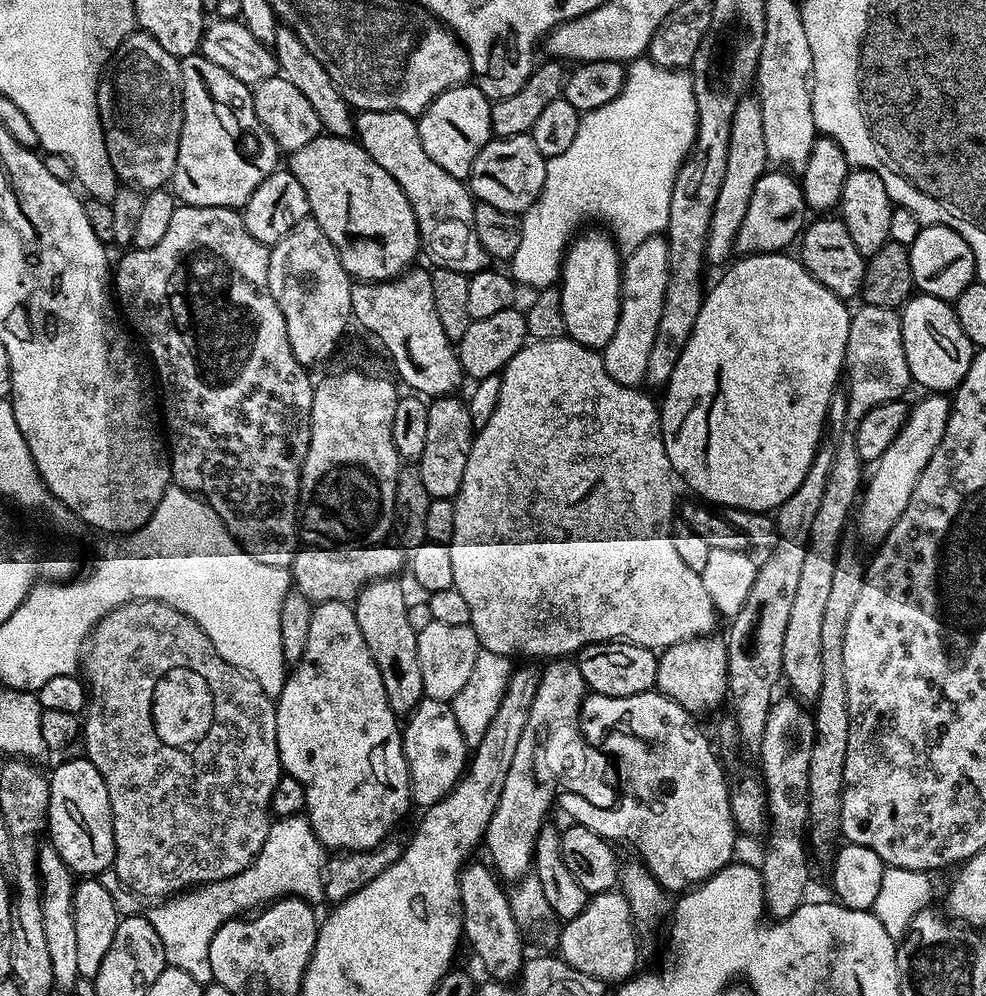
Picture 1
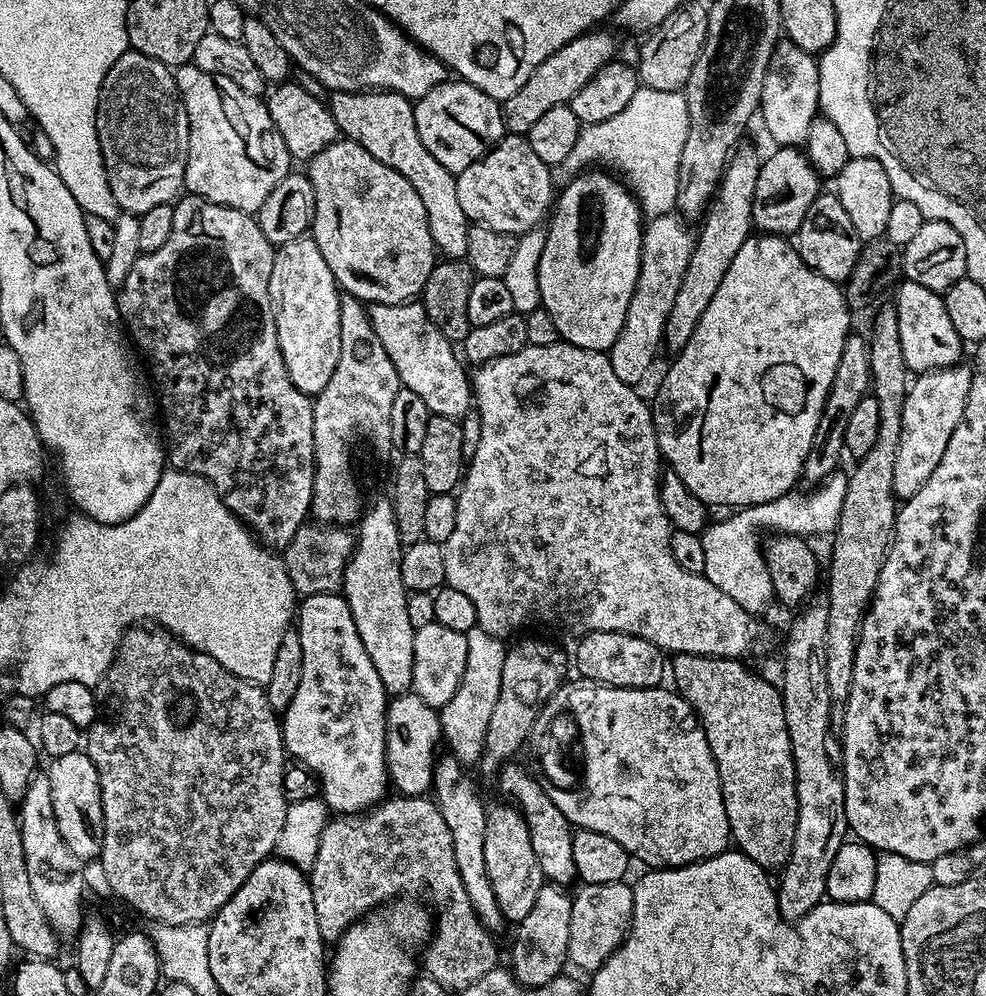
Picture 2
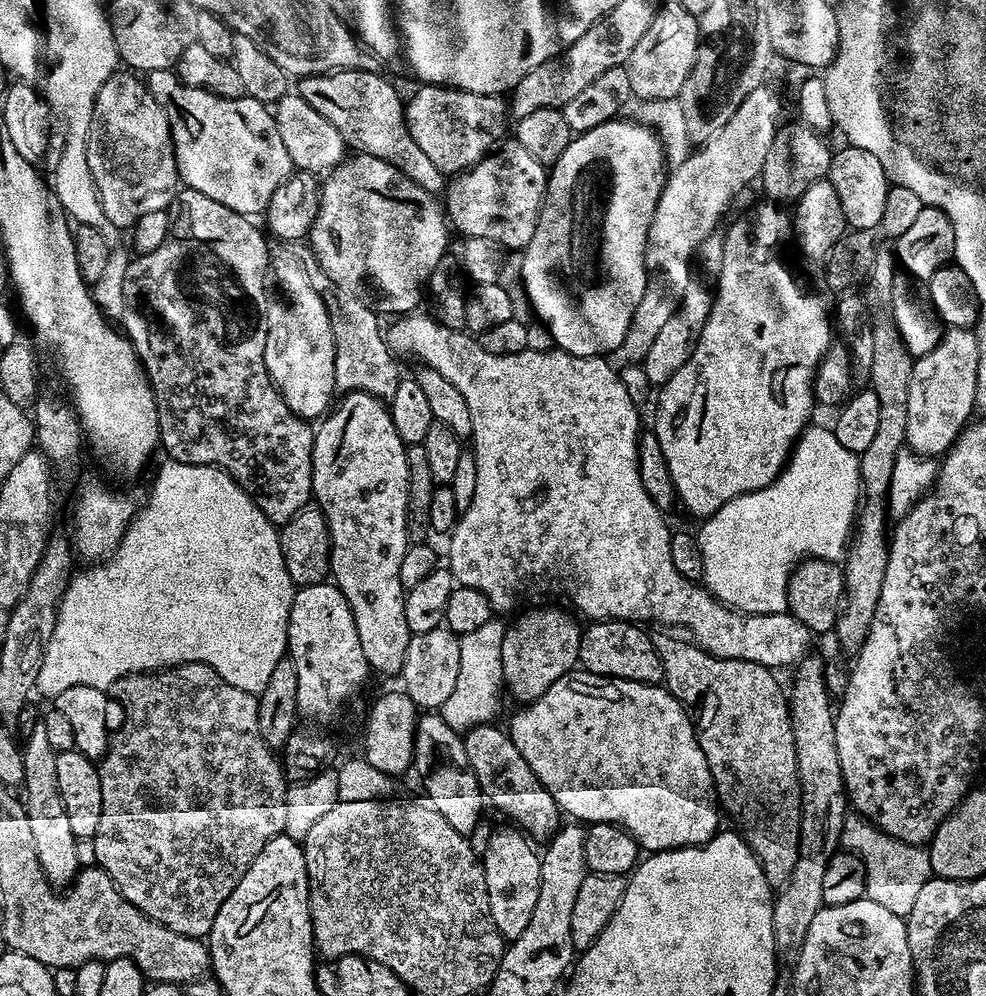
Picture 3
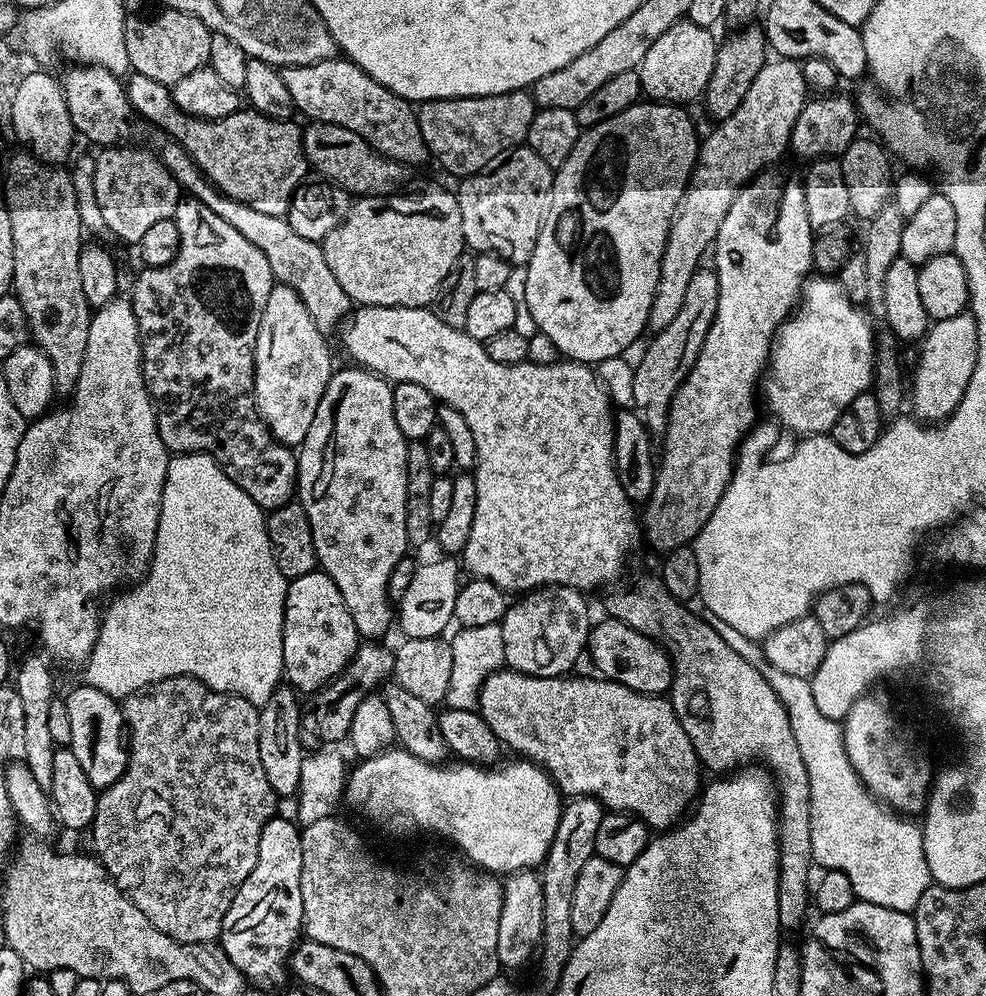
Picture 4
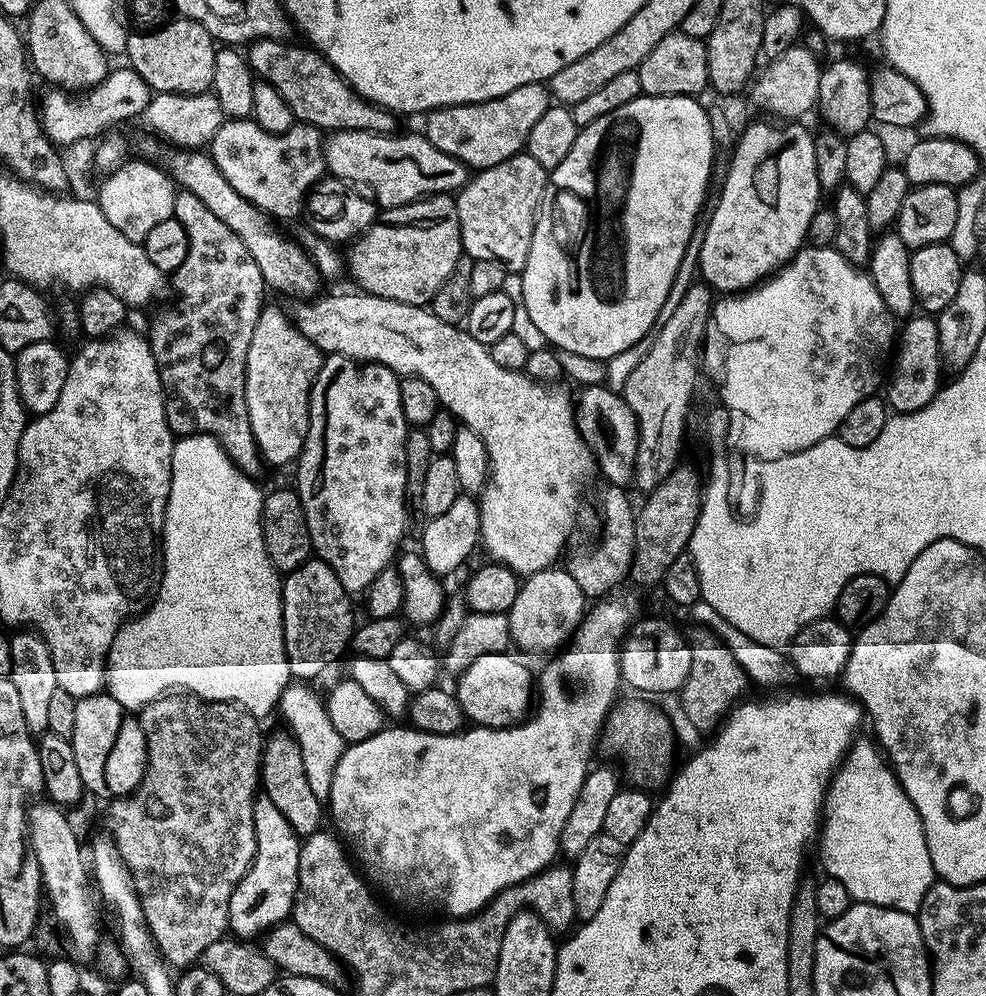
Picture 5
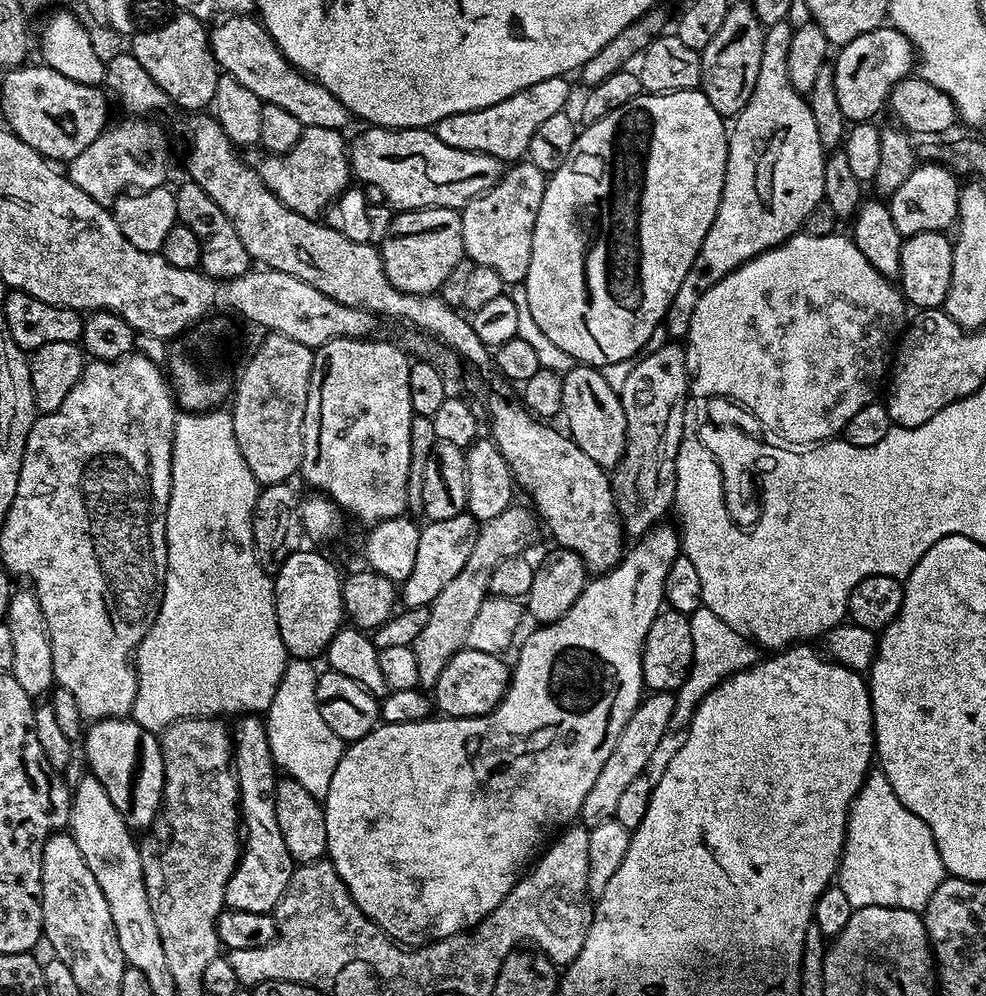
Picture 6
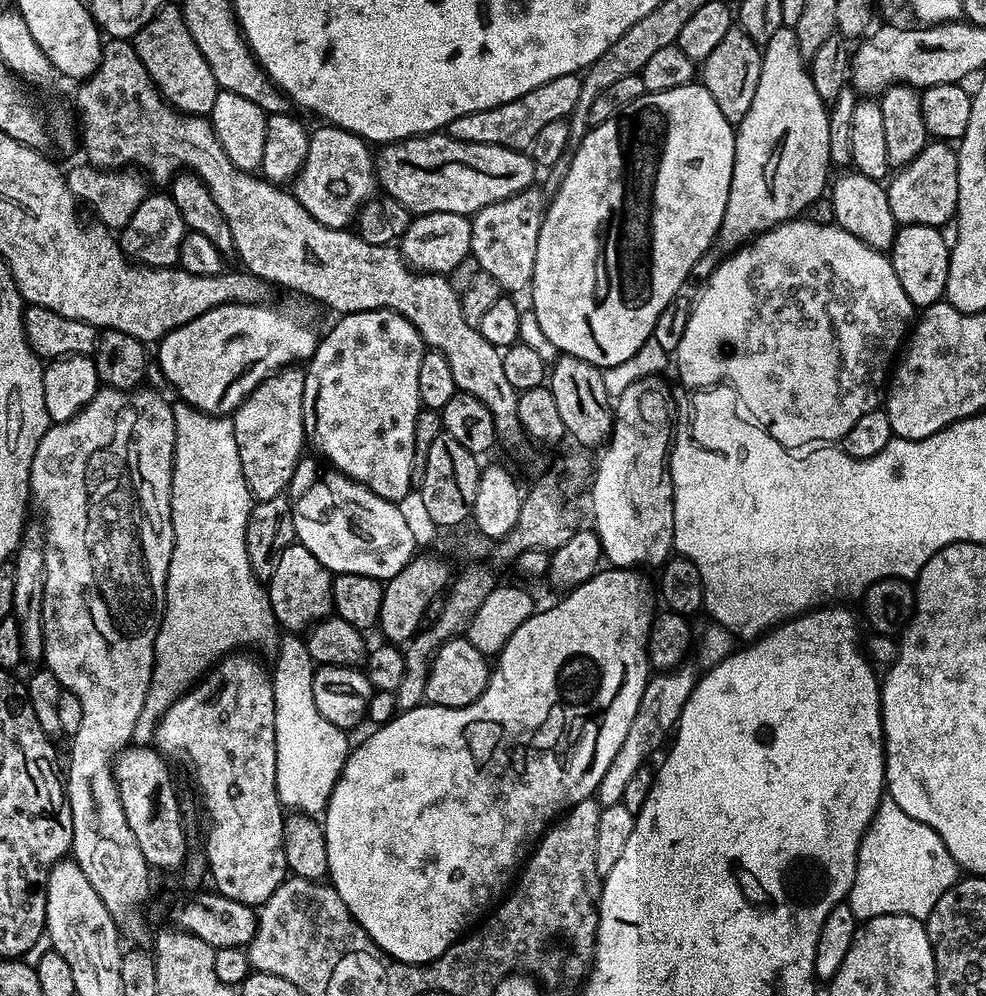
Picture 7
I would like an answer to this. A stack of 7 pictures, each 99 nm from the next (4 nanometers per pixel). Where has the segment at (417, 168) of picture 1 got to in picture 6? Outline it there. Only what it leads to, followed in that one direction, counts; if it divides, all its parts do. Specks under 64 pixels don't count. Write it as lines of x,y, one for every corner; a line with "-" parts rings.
232,14
210,32
212,53
216,59
216,66
221,73
232,76
246,90
258,94
258,98
266,104
282,106
298,118
298,122
305,128
326,126
327,128
347,129
350,113
348,108
311,76
297,70
288,59
278,50
274,38
264,29
264,25
252,14

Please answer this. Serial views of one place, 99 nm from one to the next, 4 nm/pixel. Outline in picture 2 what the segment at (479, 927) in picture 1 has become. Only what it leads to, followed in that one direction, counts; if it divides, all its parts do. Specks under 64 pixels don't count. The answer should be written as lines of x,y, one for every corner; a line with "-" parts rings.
441,755
437,759
431,791
436,805
440,807
442,818
446,818
446,826
450,826
454,860
458,862
458,870
462,874
462,886
466,886
466,894
481,922
488,927
489,932
499,933
499,928
505,927
506,921
502,910
498,910
498,900
494,898
490,878
486,878
486,804
480,801
480,792
476,789
475,782
464,773
463,766
452,756

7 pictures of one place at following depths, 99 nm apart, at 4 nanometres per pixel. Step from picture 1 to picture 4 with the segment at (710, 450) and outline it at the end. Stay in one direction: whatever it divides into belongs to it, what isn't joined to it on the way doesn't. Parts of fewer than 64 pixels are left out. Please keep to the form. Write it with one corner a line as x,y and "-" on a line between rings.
765,170
758,176
752,177
748,185
741,190
738,198
730,202
730,210
726,210
726,218
722,218
722,226
718,226
718,234
714,245
716,252
716,264
714,271
718,278
718,310
714,322
704,339
702,350
694,362
694,366
688,372
688,376
678,386
678,390
672,399
672,405
668,408
668,424
664,427
662,439
664,439
664,457
658,460
658,475
656,484
652,487
650,498
642,508
642,536
652,548
657,548
660,554
673,552
675,548
683,548
691,545
693,540
699,534
707,520
714,514
727,484
731,481
733,461
737,459
736,447
741,447
742,441
751,433
754,425
757,423
756,418
756,392
758,396
758,385
765,375
768,367
768,361
772,355
772,341
776,339
776,332
780,325
792,315
800,298
800,293
804,290
804,282
809,279
813,271
812,262
812,243
814,239
814,230
810,226
810,218
806,214
806,198
804,197
804,185
799,179
791,180
788,176
783,176
776,170

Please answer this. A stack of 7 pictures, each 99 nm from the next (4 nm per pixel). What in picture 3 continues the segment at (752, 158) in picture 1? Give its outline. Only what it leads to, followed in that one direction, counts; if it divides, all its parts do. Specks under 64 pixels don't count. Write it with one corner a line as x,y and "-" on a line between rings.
717,230
702,242
699,253
694,261
698,274
686,286
686,294
682,294
682,302
678,302
678,310
670,314
670,319
662,325
662,331
654,338
646,358
642,362
644,376
653,386
664,384
682,366
686,366
686,358
690,358
696,349
698,338
702,334
702,326
706,326
706,318
710,318
712,303
716,297
714,281
719,277
724,258
725,233

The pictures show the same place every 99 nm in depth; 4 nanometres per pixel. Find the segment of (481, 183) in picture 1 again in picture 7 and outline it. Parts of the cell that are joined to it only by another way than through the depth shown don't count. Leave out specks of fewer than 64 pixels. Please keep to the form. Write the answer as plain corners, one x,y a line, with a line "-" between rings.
533,186
510,198
502,198
502,202
494,202
471,217
471,259
476,261
479,271
490,274
490,278
494,278
494,282
498,282
505,293
525,291
532,283
538,234
545,211
545,193
539,187

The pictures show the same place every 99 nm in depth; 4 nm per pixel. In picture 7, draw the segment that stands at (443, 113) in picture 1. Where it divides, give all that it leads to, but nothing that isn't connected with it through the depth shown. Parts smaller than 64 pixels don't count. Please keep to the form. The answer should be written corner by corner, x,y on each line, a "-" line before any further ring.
574,72
562,74
562,78
550,78
550,82
530,90
530,94
526,94
520,100
454,118
454,122
448,124
447,135
454,137
458,142
493,144
503,148
513,148
515,152
525,151
547,124
571,117
578,102
578,94
582,94
583,85
583,79

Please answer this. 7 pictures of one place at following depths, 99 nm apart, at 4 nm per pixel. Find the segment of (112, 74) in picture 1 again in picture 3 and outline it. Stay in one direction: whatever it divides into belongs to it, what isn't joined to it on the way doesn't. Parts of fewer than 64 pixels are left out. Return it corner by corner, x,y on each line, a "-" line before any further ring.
118,70
106,81
102,90
98,90
96,105
92,111
92,128
88,131
88,161
94,186
100,195
102,210
106,210
106,218
110,218
110,222
114,222
114,226
121,230
131,230
138,218
143,218
154,210
167,209
171,200
173,203
178,192
176,184
179,185
181,179
176,165
172,127
166,110
135,71

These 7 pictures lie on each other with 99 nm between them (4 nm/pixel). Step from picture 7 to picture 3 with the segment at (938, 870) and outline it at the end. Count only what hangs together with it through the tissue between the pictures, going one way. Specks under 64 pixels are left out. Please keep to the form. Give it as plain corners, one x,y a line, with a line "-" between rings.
856,814
845,819
844,833
840,836
841,845
847,851
853,852
866,866
866,896
878,902
878,906
886,906
886,910
907,918
922,886
933,875
930,858
923,847
915,844
906,844
887,836
880,828
869,824
863,816

